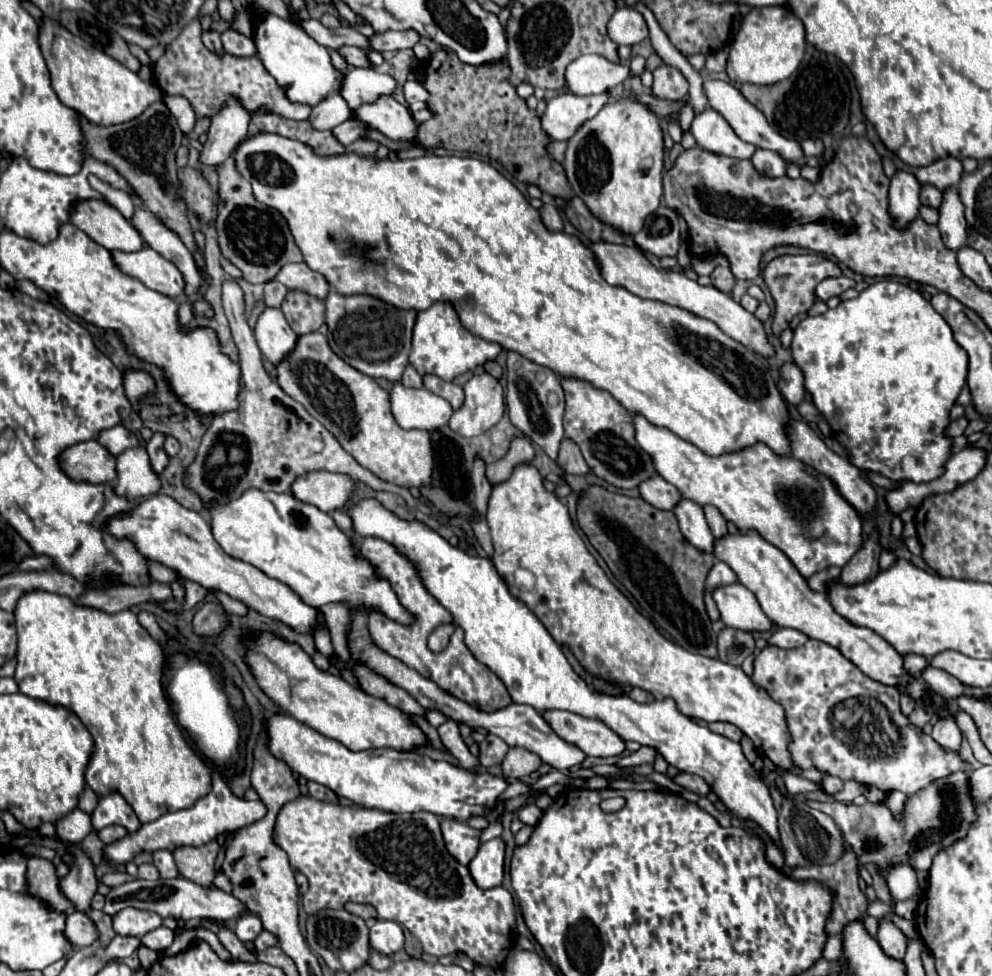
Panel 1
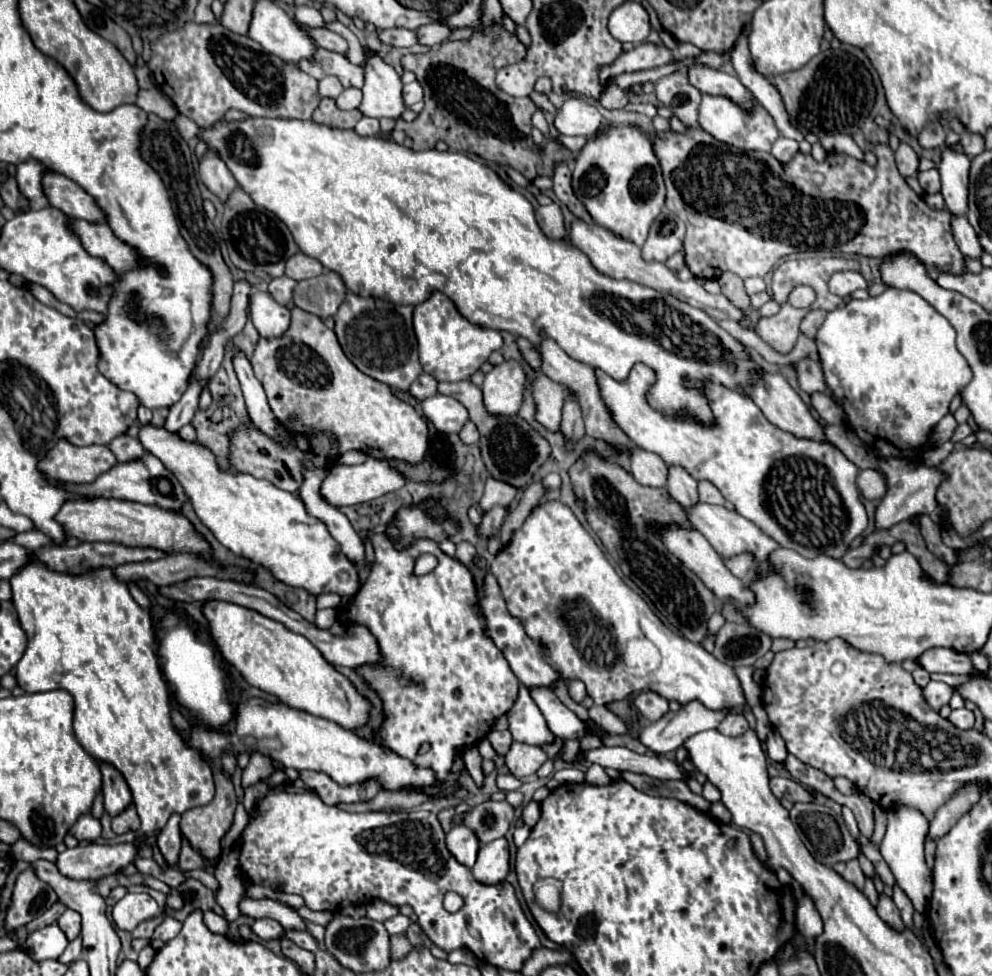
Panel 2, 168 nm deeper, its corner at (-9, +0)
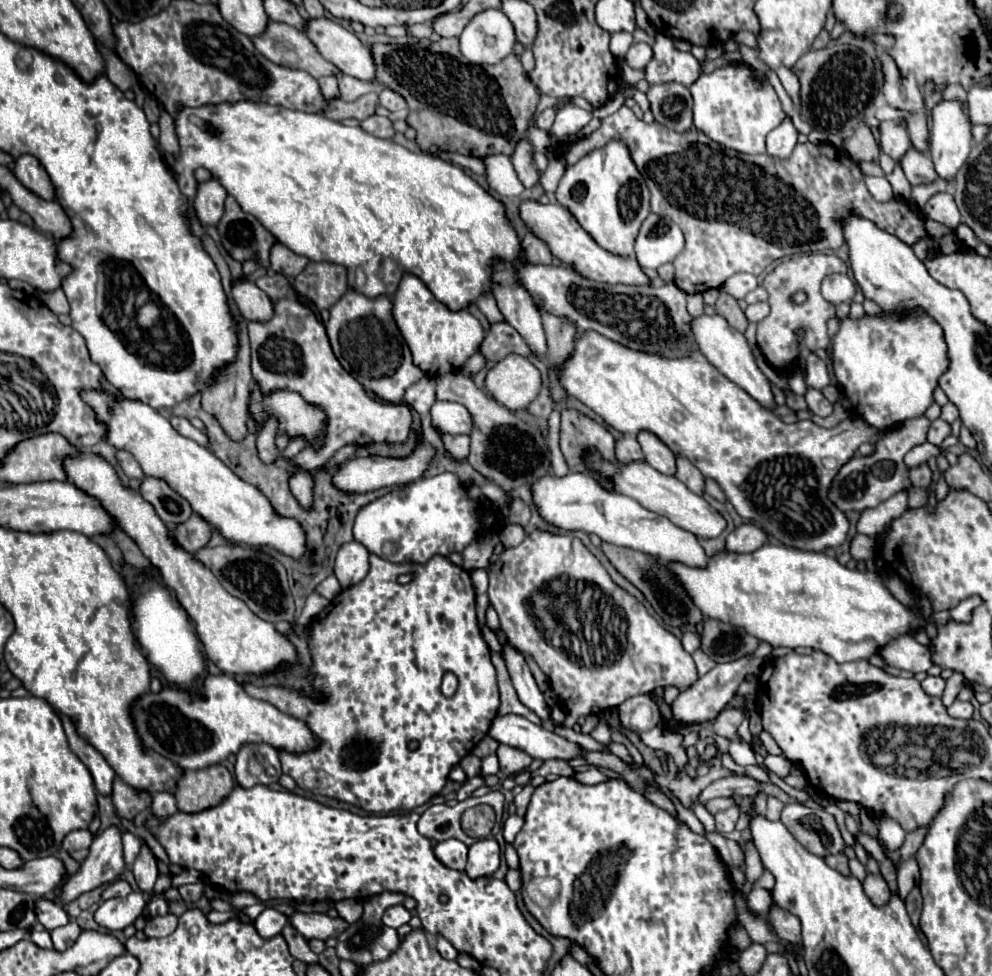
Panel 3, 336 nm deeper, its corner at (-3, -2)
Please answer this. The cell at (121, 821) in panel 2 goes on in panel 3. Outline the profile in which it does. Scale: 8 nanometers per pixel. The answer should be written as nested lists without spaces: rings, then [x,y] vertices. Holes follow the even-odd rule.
[[[118,776],[114,780],[114,790],[112,790],[112,802],[116,816],[120,820],[134,820],[134,816],[150,806],[150,796],[146,792],[136,794],[130,786],[126,786]]]

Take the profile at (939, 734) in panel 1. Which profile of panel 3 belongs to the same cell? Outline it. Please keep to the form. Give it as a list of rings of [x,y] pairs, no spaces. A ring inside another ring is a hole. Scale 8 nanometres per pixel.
[[[956,700],[956,702],[948,708],[948,714],[950,714],[952,718],[962,718],[962,720],[972,718],[972,712],[974,712],[974,708],[972,708],[970,702],[958,702],[958,700]]]

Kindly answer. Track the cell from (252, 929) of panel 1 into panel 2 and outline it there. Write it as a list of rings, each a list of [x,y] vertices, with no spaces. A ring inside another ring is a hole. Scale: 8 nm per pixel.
[[[262,918],[262,920],[256,920],[252,924],[252,930],[262,938],[262,940],[274,940],[274,938],[280,938],[284,934],[284,928],[272,920],[272,918]]]

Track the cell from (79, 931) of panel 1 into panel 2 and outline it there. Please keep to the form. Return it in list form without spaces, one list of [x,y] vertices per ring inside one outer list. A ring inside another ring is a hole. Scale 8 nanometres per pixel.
[[[66,910],[66,912],[58,918],[58,926],[60,926],[60,930],[66,934],[68,940],[74,940],[74,938],[80,934],[80,918],[78,918],[78,912]]]

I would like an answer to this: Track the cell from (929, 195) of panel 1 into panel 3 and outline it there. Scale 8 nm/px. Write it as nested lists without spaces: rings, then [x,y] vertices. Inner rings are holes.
[[[908,150],[908,154],[902,158],[900,166],[904,168],[904,174],[908,178],[908,182],[912,186],[918,186],[918,184],[930,184],[934,182],[938,176],[936,176],[936,170],[932,168],[932,160],[928,154],[922,154],[918,150]]]

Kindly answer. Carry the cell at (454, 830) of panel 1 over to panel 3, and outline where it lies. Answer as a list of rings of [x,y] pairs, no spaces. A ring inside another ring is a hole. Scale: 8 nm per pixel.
[[[444,840],[434,846],[434,854],[444,866],[454,870],[464,870],[468,858],[468,846],[460,840]]]

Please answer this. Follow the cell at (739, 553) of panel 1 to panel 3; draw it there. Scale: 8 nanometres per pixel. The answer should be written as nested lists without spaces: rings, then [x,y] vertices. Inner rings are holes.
[[[590,456],[588,458],[588,466],[600,470],[604,476],[608,476],[616,488],[616,492],[626,494],[630,498],[634,498],[636,502],[640,502],[644,508],[672,520],[676,526],[692,532],[698,538],[710,540],[710,538],[718,538],[724,530],[726,530],[726,520],[722,518],[722,514],[718,510],[714,510],[702,496],[690,492],[680,480],[676,480],[676,476],[666,476],[656,472],[652,466],[644,464],[644,462],[632,462],[632,464],[608,464],[608,462],[600,462],[598,456]]]

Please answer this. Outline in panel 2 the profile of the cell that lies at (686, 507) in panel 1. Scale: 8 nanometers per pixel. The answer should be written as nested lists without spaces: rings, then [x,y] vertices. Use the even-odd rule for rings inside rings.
[[[674,464],[668,466],[666,488],[676,502],[682,502],[682,506],[686,506],[686,502],[694,502],[694,498],[698,498],[696,486],[698,482],[682,466],[674,466]]]

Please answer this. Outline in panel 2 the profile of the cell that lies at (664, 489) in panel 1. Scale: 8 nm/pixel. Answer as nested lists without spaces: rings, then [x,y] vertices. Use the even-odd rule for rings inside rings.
[[[634,446],[630,450],[630,472],[644,486],[662,488],[666,484],[664,460],[658,454],[648,452],[644,448],[638,448],[638,446]]]

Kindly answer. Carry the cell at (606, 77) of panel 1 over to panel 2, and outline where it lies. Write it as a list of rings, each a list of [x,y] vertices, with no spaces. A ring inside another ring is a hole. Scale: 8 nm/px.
[[[642,42],[630,52],[622,52],[612,66],[604,66],[600,70],[602,84],[610,84],[622,72],[638,72],[638,70],[652,70],[656,66],[664,66],[674,58],[674,52],[664,44]]]

